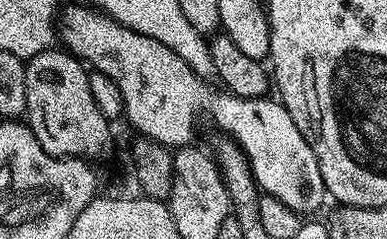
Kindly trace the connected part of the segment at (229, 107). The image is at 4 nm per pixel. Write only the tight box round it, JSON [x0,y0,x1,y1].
[120,33,326,215]

